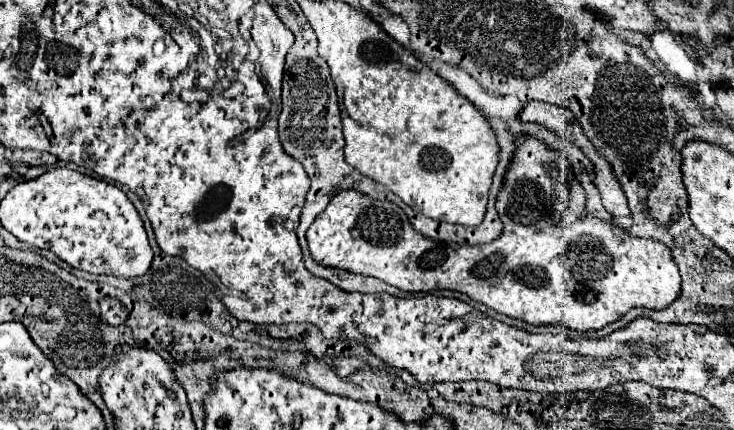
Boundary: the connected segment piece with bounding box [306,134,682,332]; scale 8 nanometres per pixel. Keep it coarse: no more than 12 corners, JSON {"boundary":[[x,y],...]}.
{"boundary":[[514,136],[504,228],[464,248],[342,190],[320,266],[600,330],[662,310],[668,246],[584,210],[558,150]]}

